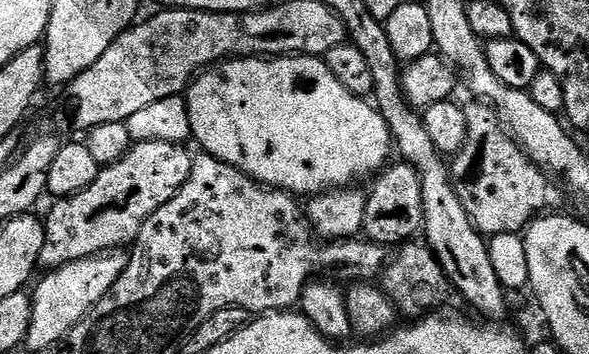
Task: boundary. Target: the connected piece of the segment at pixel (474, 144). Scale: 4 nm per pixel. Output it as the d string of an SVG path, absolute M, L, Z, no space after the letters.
M467 103L464 108L466 141L460 152L453 153L454 164L449 170L456 194L474 227L487 237L505 232L518 234L530 221L561 209L563 189L530 159L485 103L470 103L474 104Z

